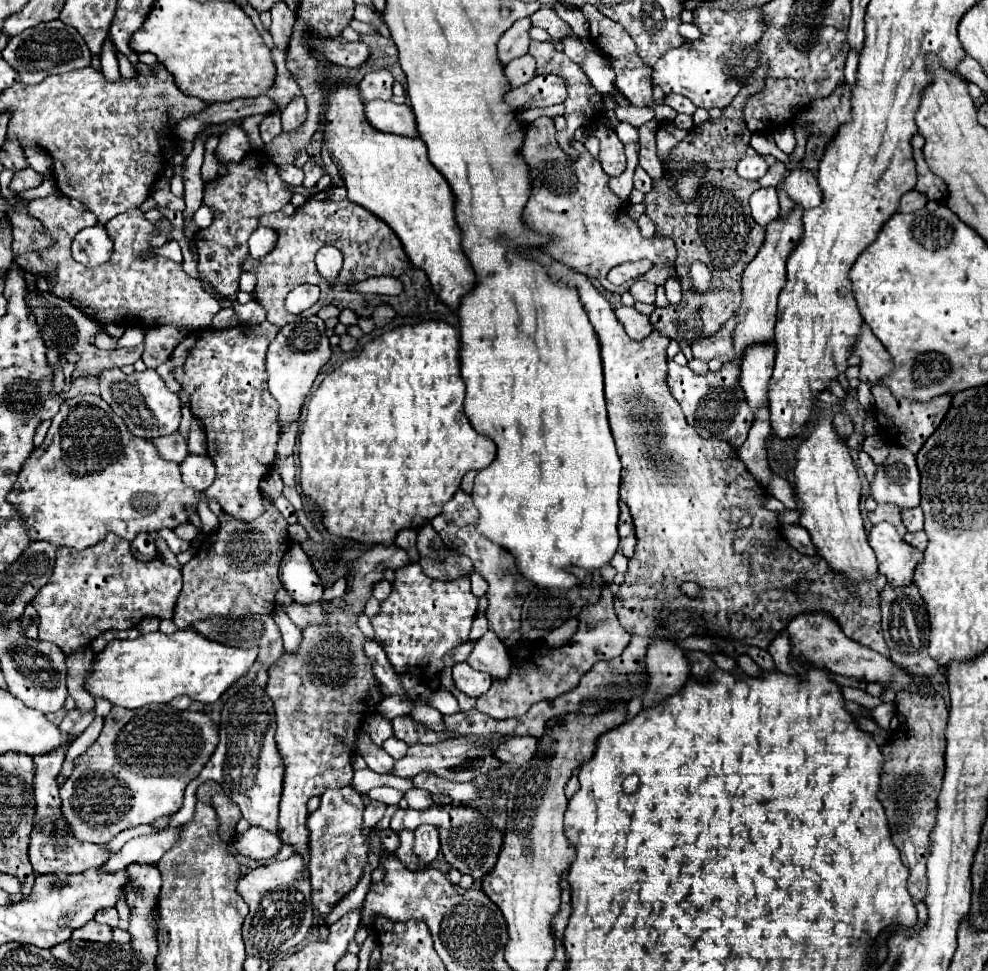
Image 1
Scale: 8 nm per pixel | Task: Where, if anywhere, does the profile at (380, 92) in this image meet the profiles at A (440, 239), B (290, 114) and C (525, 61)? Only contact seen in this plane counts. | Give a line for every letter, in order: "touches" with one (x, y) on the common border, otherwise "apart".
A: touches (359, 93)
B: apart
C: apart

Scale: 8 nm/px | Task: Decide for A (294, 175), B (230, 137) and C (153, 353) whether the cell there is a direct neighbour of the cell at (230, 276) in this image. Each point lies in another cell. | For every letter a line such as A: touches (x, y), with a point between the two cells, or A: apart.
A: touches (280, 177)
B: touches (239, 161)
C: apart

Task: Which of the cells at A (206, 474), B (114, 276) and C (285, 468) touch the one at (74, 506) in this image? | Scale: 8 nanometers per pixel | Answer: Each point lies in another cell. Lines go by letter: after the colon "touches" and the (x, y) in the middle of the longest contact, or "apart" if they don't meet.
A: touches (185, 483)
B: apart
C: apart

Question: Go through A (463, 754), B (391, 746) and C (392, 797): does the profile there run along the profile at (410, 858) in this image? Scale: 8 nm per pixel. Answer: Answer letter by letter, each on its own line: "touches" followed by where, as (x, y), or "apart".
A: apart
B: apart
C: apart

